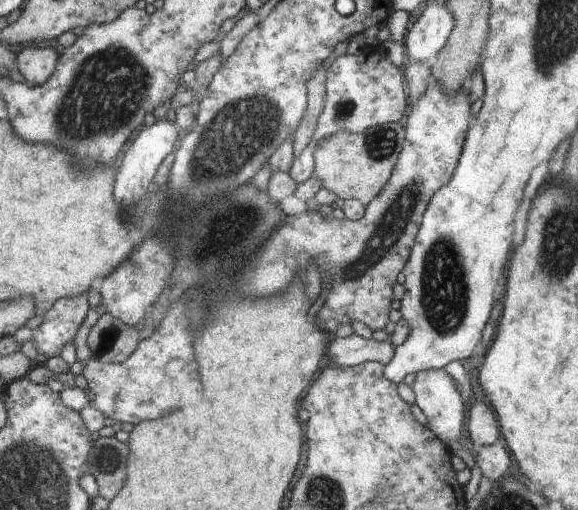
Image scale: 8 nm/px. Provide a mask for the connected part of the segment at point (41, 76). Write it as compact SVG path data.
M24 48L16 54L17 70L30 87L44 84L54 72L59 54L52 48Z

